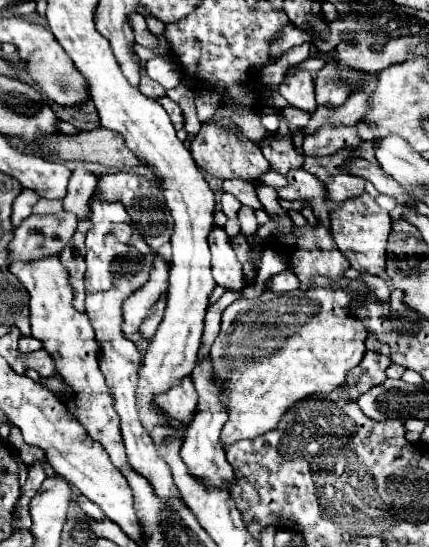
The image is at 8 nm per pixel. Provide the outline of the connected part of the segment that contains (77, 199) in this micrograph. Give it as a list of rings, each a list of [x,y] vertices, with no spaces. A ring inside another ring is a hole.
[[[83,166],[73,170],[73,176],[69,180],[69,192],[63,200],[65,212],[71,212],[77,216],[77,220],[87,220],[89,218],[89,200],[95,192],[97,186],[97,176],[85,170]]]

